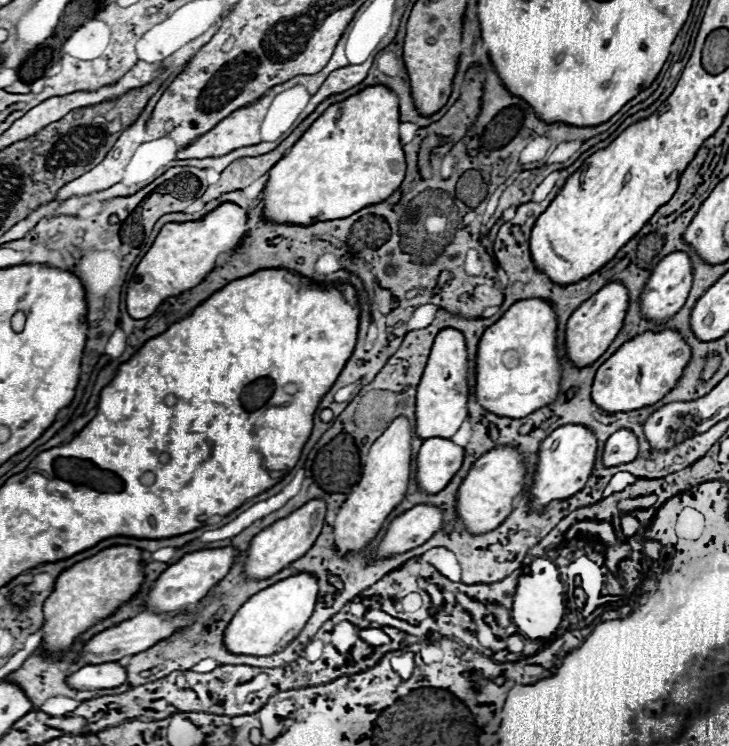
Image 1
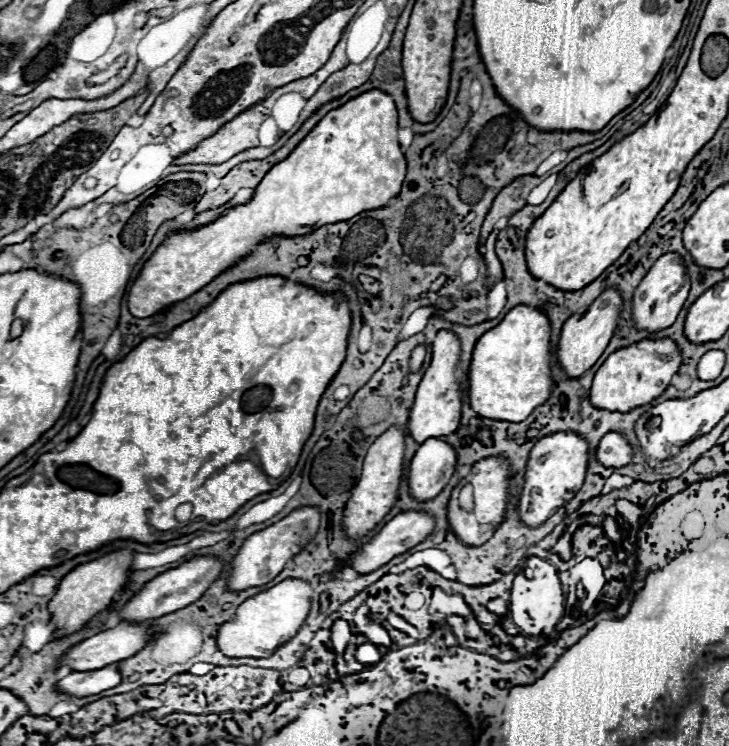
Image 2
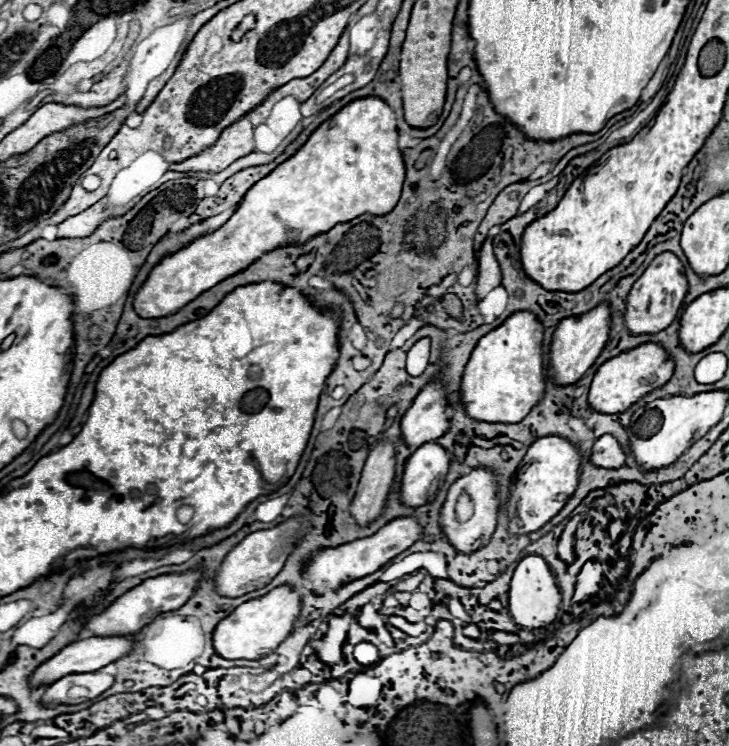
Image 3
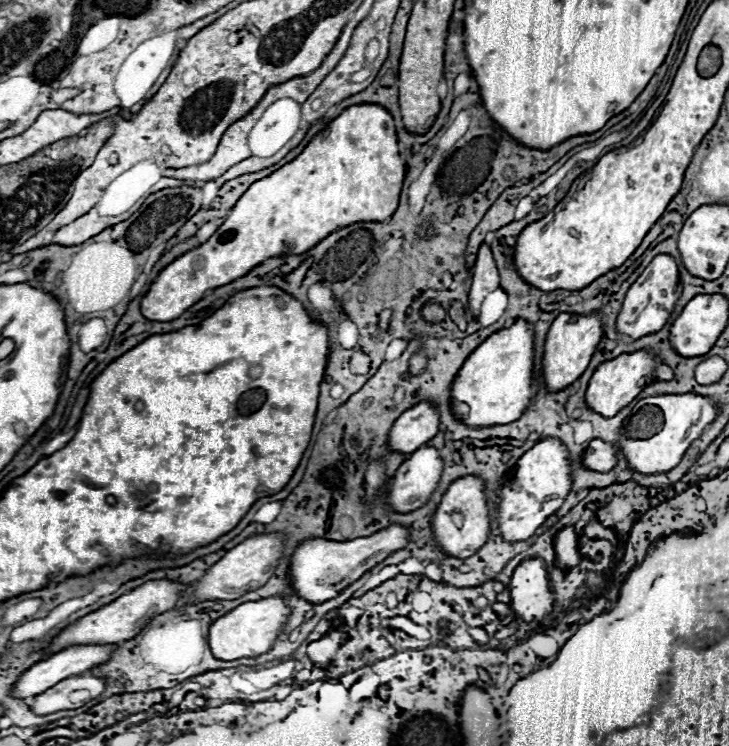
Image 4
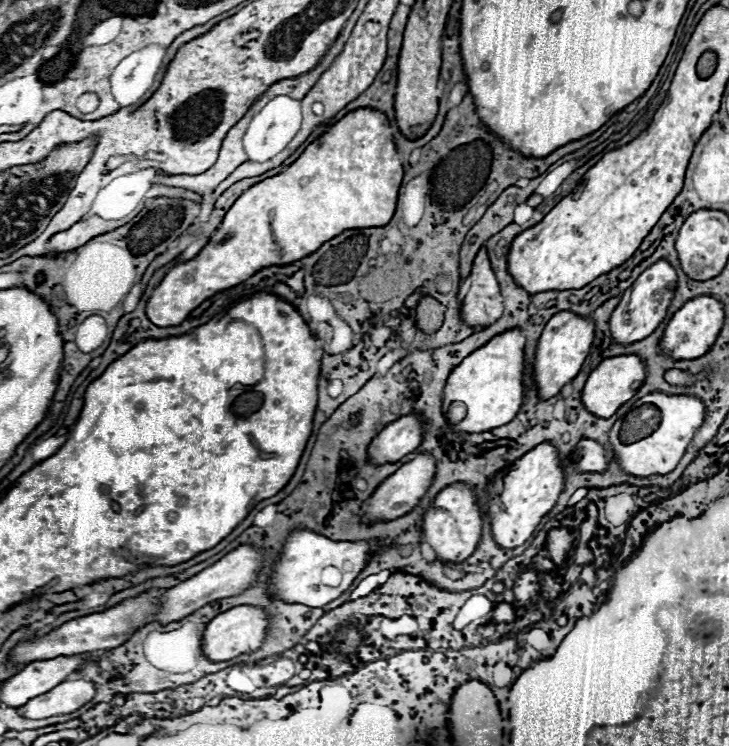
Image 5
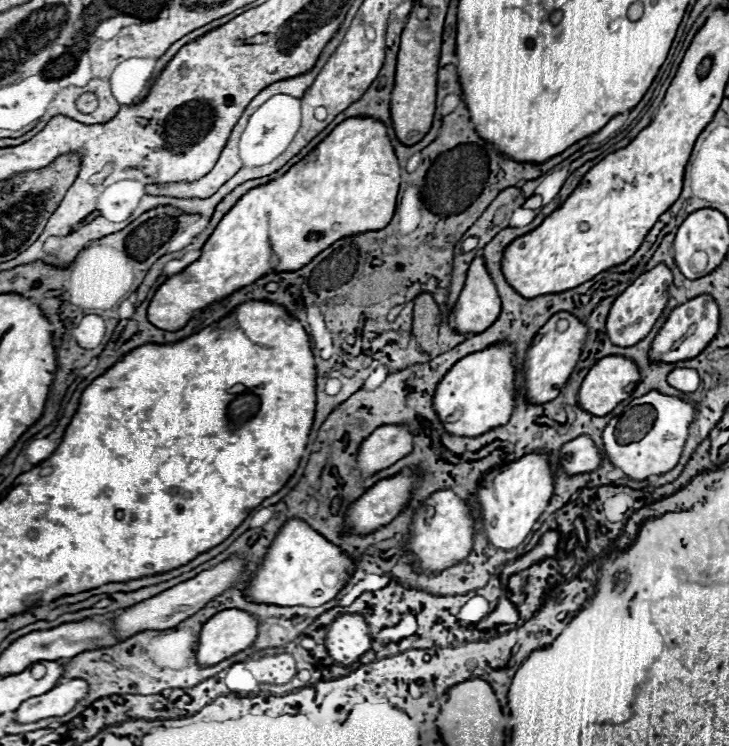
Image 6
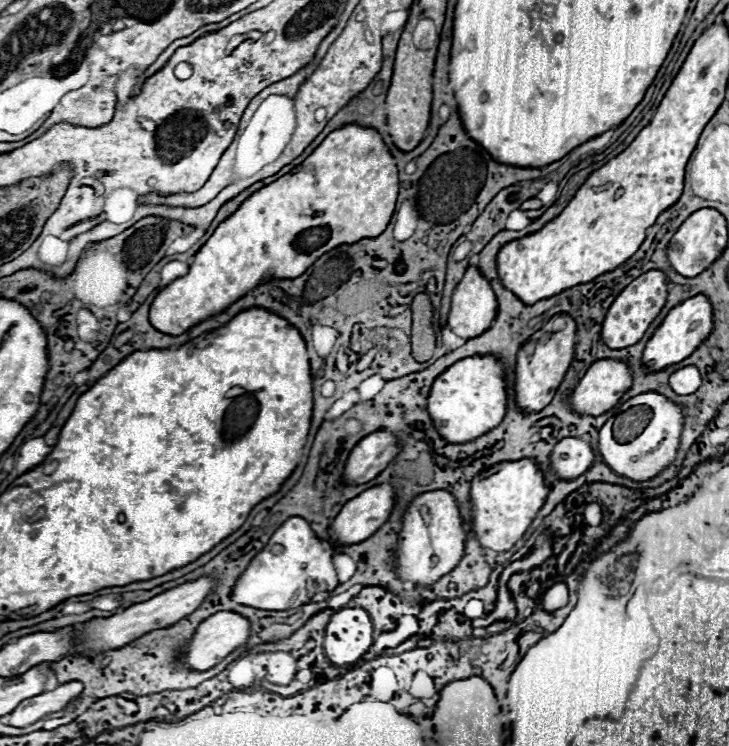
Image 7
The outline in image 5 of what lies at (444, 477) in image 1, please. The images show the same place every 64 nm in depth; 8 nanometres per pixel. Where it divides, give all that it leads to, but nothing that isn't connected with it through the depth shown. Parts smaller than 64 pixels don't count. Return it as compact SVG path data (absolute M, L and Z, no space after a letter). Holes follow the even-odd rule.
M420 452L416 454L414 460L402 464L402 468L398 468L392 476L388 476L372 494L372 498L364 504L364 514L368 514L370 522L380 522L380 520L392 520L398 516L408 514L412 508L418 506L420 498L428 492L432 480L436 474L436 458L428 452Z

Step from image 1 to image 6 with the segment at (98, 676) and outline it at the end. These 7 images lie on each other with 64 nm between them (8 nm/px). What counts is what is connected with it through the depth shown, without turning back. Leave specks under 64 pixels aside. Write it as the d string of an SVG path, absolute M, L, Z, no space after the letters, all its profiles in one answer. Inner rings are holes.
M76 678L60 682L48 694L22 702L22 706L16 710L16 722L28 724L50 716L64 716L70 710L74 710L74 706L80 704L86 696L88 696L88 684L84 680Z

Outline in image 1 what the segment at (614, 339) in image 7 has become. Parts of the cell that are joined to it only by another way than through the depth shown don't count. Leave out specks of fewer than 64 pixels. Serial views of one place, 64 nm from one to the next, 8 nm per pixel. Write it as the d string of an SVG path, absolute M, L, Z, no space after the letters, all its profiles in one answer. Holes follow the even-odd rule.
M672 252L662 258L644 292L642 292L642 312L656 324L666 322L680 310L688 290L692 286L692 260L688 252Z

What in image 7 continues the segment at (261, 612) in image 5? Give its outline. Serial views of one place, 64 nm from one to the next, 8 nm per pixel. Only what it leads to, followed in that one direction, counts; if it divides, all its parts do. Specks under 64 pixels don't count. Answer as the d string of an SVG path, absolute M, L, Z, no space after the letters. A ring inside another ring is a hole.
M216 612L212 618L206 618L196 634L192 636L192 642L188 642L186 652L184 652L184 664L192 670L210 670L212 666L216 666L218 662L222 662L230 652L234 652L236 648L240 648L242 644L246 644L250 636L250 622L248 618L244 618L238 612Z

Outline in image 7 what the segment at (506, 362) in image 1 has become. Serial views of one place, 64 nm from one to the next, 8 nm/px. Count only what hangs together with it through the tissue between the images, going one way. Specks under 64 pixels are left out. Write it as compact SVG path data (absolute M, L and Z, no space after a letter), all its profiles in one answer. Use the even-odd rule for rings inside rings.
M468 356L460 362L454 362L436 382L432 384L428 396L428 412L434 420L436 430L448 442L460 444L476 440L488 430L496 428L506 416L506 368L498 356Z

